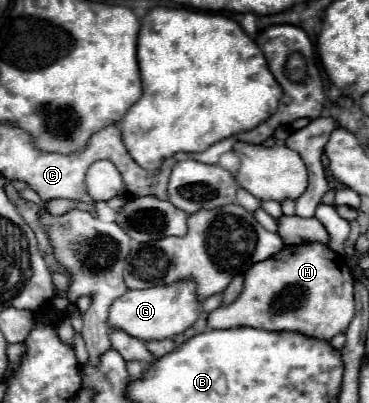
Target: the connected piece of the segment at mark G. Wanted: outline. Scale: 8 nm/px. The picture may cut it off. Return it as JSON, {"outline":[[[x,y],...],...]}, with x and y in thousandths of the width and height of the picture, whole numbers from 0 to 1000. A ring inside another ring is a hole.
{"outline":[[[512,695],[480,700],[469,710],[415,710],[404,720],[344,720],[295,759],[290,809],[306,819],[333,819],[350,834],[393,849],[453,844],[523,809],[539,784],[539,769],[545,754],[528,734],[528,705]]]}

